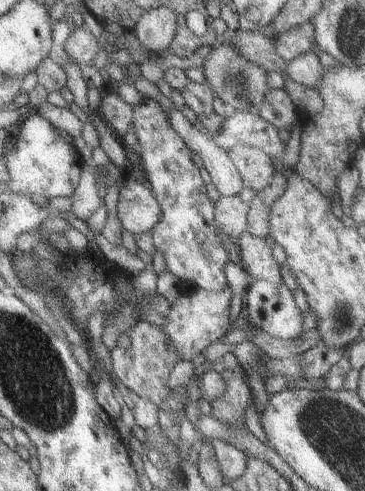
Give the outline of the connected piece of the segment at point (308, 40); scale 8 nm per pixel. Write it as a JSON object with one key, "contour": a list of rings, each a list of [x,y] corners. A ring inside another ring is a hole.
{"contour":[[[311,21],[277,33],[272,39],[272,44],[275,53],[286,62],[295,59],[297,55],[301,55],[301,53],[305,53],[309,49],[315,50]]]}

